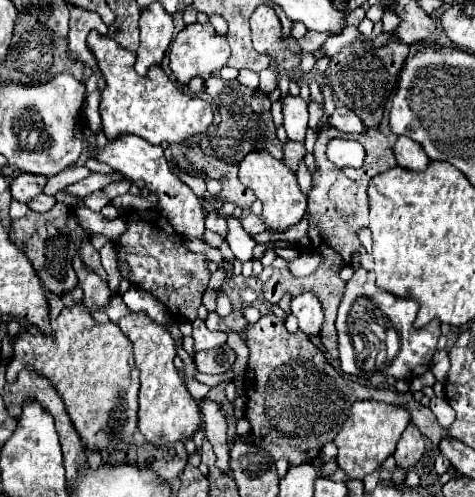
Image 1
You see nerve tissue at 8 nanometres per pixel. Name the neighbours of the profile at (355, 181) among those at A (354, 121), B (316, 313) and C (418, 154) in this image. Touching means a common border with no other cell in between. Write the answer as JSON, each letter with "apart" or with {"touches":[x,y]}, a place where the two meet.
{"A":{"touches":[347,133]},"B":{"touches":[321,305]},"C":{"touches":[394,155]}}

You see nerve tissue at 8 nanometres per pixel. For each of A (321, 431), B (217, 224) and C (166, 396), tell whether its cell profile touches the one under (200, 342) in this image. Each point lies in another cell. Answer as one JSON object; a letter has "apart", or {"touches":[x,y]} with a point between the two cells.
{"A":{"touches":[213,329]},"B":"apart","C":"apart"}

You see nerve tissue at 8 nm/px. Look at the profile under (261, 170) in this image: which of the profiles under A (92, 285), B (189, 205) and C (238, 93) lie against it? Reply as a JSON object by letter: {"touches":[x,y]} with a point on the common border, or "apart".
{"A":"apart","B":"apart","C":{"touches":[261,151]}}

